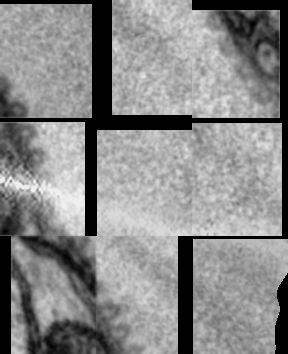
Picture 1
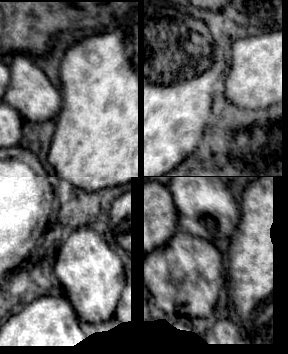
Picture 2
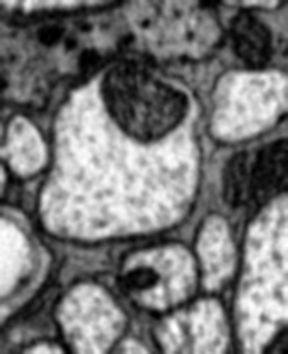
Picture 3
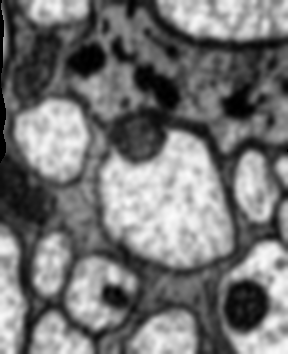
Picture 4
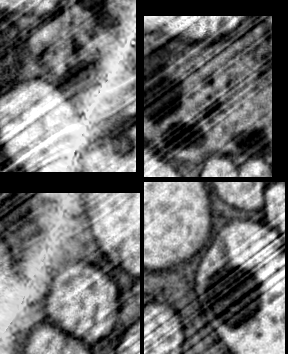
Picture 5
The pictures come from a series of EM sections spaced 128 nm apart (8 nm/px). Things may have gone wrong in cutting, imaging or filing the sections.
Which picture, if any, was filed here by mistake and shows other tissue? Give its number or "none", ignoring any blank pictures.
1

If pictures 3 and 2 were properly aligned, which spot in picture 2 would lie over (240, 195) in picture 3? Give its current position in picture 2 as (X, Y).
(248, 170)

